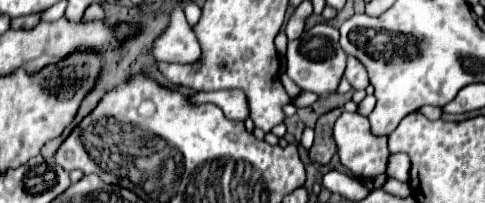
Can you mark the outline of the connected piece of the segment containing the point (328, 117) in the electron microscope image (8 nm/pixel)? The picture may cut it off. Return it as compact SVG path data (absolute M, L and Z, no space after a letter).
M332 109L328 113L324 113L318 123L316 123L316 139L314 145L310 149L310 157L316 163L330 163L330 159L336 153L336 143L334 143L334 135L332 135L332 127L336 123L336 119L340 117L342 109Z

